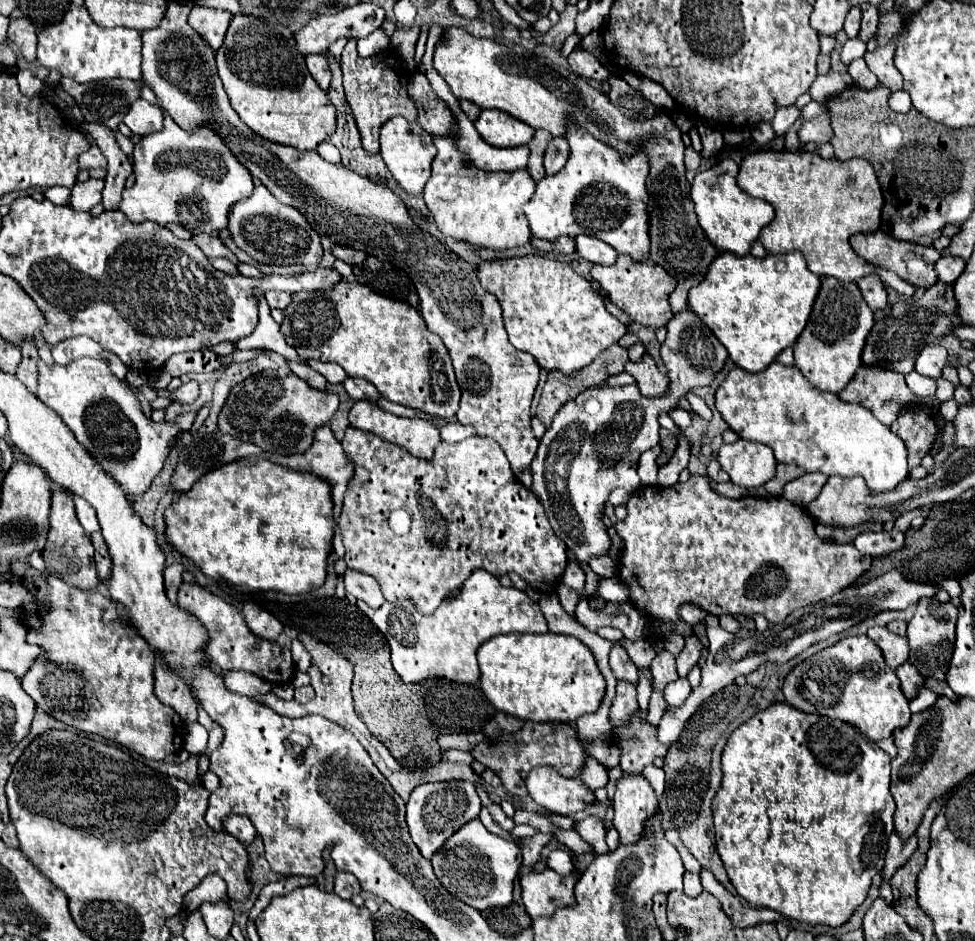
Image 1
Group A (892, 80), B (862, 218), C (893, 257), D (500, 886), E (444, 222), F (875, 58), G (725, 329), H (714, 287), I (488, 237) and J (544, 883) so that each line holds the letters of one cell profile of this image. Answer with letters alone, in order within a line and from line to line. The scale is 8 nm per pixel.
A F
B
C
D
E I
G H
J

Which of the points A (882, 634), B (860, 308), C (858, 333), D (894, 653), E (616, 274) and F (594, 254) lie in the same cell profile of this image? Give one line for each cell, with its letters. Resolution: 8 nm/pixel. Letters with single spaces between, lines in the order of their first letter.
A D
B C
E
F

